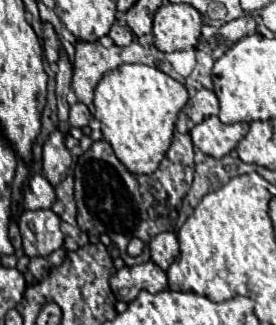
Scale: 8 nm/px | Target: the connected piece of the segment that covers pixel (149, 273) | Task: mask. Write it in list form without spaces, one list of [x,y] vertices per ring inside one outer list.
[[[143,262],[123,268],[111,276],[111,290],[117,300],[131,302],[141,290],[161,292],[167,290],[167,274],[153,262]]]

